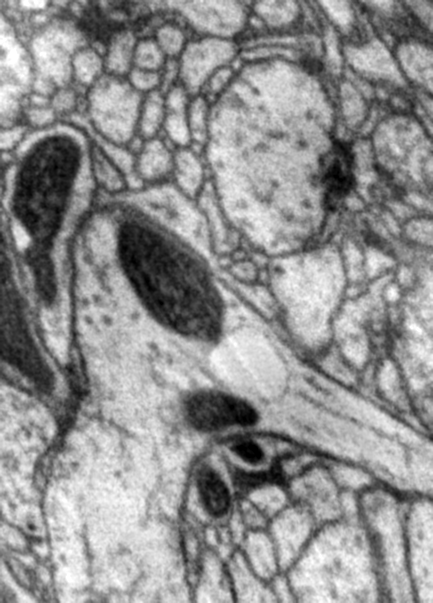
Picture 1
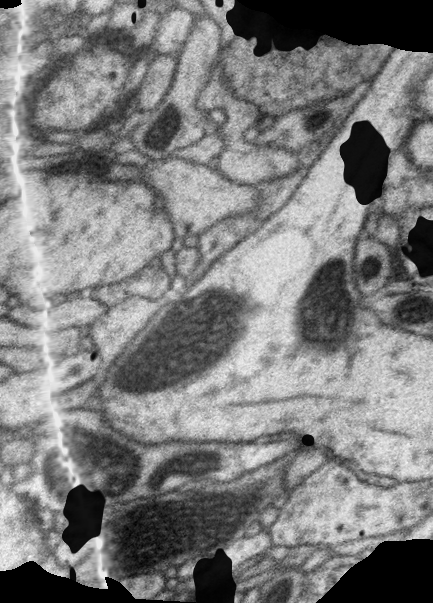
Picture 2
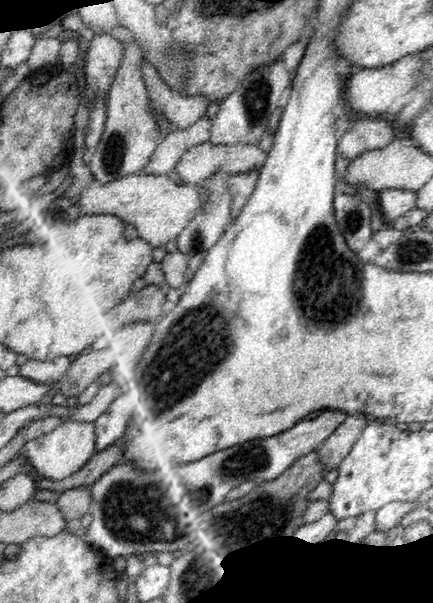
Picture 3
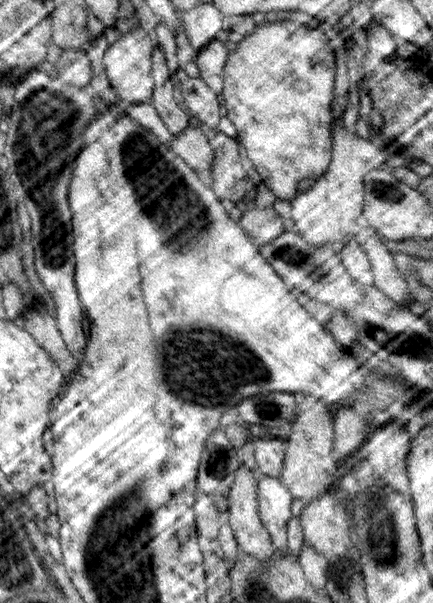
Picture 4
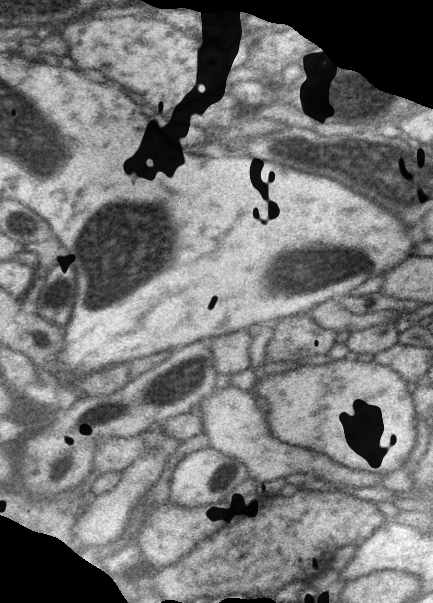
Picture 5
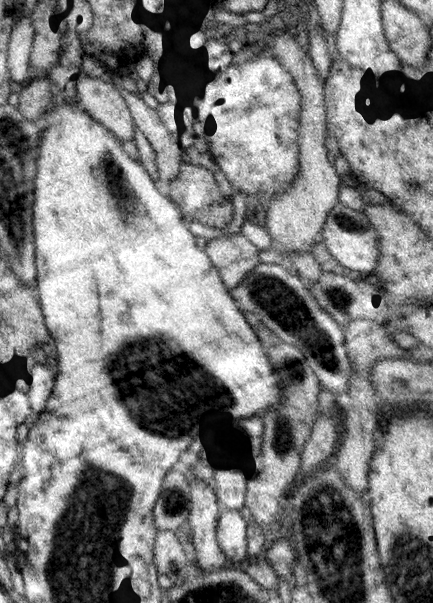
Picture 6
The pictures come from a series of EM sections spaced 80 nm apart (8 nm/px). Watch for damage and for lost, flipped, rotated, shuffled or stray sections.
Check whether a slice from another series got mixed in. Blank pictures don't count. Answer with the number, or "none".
none

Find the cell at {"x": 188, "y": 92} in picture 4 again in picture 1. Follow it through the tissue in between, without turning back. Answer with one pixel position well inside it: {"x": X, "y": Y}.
{"x": 187, "y": 174}

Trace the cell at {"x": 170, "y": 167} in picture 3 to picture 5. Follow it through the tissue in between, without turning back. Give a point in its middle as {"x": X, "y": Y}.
{"x": 115, "y": 454}

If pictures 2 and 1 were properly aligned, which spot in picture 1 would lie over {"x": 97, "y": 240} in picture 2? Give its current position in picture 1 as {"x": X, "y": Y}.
{"x": 262, "y": 180}

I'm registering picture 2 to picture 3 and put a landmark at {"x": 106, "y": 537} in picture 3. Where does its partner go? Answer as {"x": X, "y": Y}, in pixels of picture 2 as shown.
{"x": 43, "y": 495}

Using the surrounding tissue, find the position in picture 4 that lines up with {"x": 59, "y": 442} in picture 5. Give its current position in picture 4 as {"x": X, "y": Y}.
{"x": 407, "y": 357}

